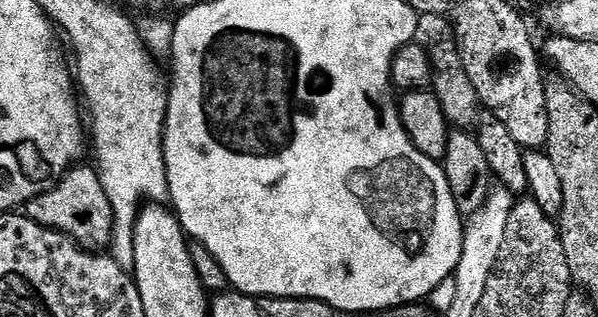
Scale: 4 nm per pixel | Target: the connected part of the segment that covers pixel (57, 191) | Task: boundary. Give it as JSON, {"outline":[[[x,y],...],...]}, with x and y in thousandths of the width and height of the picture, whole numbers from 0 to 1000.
{"outline":[[[119,524],[84,603],[60,618],[42,644],[40,675],[82,729],[107,735],[115,754],[134,770],[140,792],[171,798],[182,782],[187,760],[191,719],[187,647],[181,634],[181,609],[174,609],[162,536],[156,524],[130,524]]]}

